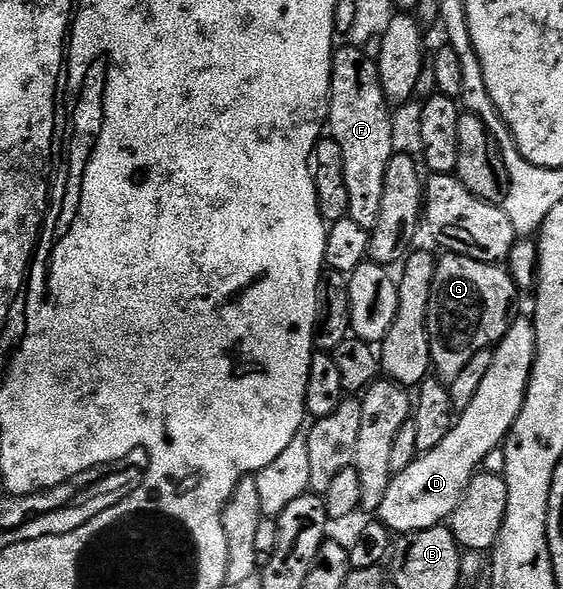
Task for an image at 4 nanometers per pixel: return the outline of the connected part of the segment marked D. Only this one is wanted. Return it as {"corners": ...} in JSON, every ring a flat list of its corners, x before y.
{"corners":[[515,317,504,337,493,349,492,365,488,368,483,382,476,388,475,397,471,403,455,419,455,426,449,430,448,435,436,448,419,455,408,468,402,469,400,473,391,478,388,490,384,494,384,500,381,501,381,506,376,512,377,519,384,523,391,530,391,533,401,536,413,531,423,531,424,528,436,527,447,521,454,513,468,484,485,463,487,454,501,447,510,433,512,424,515,423,516,416,520,414,520,408,523,407,523,402,526,399,531,370,534,367,535,342,533,321,529,317]]}

